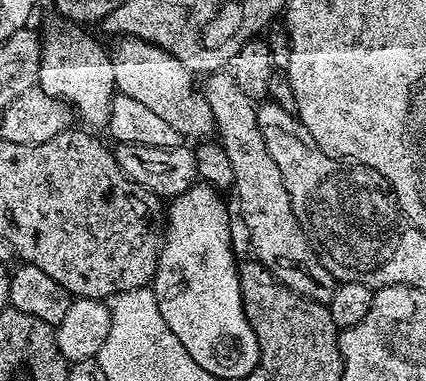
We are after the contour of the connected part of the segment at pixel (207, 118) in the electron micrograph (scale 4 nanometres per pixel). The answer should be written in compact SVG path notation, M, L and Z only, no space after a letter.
M119 37L114 43L115 48L112 46L109 54L118 94L141 101L141 105L146 105L152 113L158 113L168 125L173 125L184 140L203 141L215 135L213 109L209 109L209 101L205 101L196 76L185 69L177 57L149 41Z

